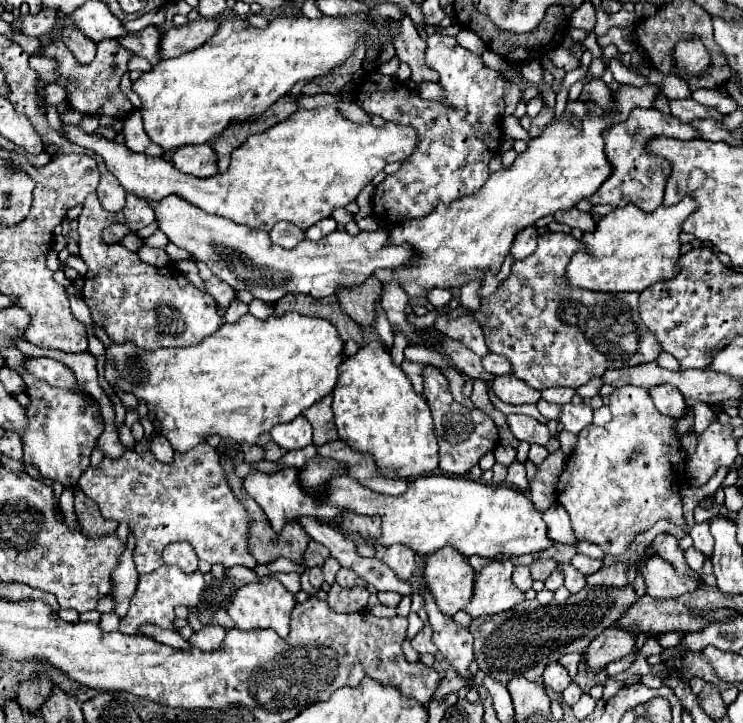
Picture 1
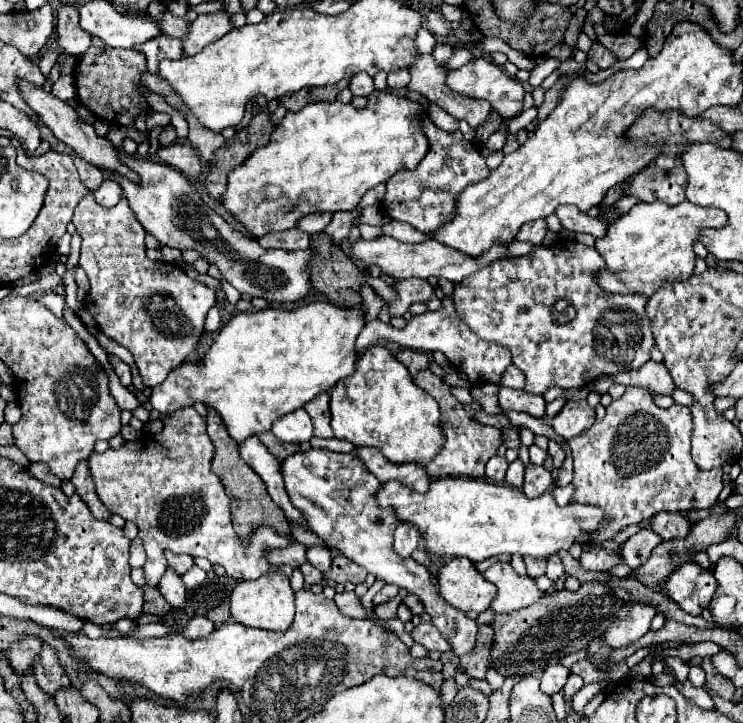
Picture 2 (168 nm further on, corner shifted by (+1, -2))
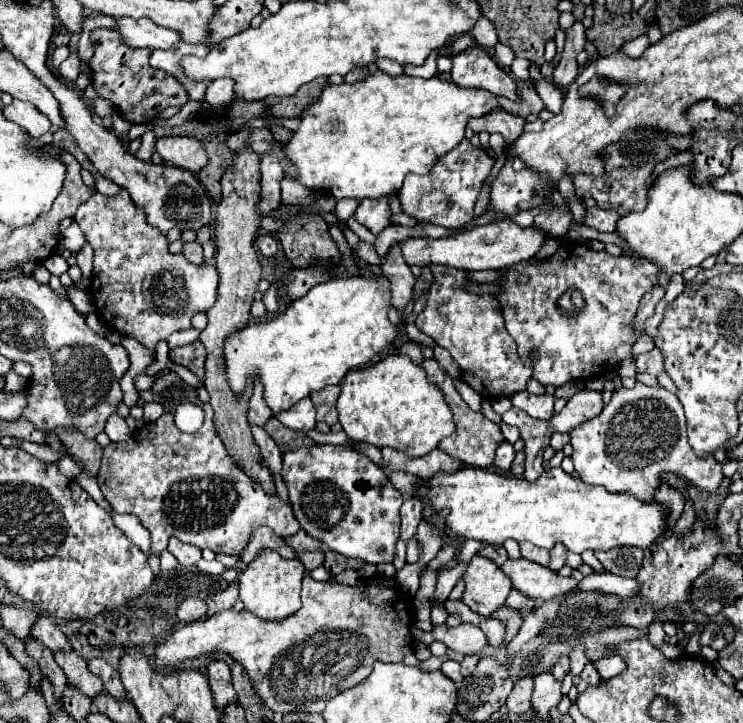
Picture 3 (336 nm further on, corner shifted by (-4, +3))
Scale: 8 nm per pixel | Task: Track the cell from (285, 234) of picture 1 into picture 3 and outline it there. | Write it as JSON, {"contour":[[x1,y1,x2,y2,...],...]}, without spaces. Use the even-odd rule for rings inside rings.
{"contour":[[262,234,258,238,258,250,264,254,264,257,273,257,278,251,278,241,272,237,272,234]]}

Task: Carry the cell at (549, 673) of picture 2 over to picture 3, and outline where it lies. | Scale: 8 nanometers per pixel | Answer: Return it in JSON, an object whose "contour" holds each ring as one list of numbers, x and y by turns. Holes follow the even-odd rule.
{"contour":[[562,656,560,660,558,660,558,664,552,668,552,674,554,674,554,678,556,680,564,680,564,676,570,672,570,660,568,660,568,656]]}

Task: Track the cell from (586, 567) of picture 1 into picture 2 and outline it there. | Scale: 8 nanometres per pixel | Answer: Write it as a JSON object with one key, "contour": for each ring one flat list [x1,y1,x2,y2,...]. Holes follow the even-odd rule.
{"contour":[[603,547,585,549,581,555,581,567,591,571,611,571,619,563,623,563,619,551,607,551]]}

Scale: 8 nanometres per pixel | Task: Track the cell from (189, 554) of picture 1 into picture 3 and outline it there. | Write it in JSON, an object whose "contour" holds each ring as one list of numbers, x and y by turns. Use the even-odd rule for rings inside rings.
{"contour":[[172,538,172,540,170,540,168,552,174,554,182,566,194,566,194,564,202,558,200,548,192,546,192,544,184,544,184,542,180,542,178,538]]}

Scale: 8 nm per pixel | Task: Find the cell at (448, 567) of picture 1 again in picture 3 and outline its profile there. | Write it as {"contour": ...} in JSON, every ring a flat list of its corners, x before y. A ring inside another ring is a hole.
{"contour":[[478,554,468,562,462,578,462,602,480,616,490,616,494,610,498,610,512,590,510,578,506,578,506,574,494,562]]}

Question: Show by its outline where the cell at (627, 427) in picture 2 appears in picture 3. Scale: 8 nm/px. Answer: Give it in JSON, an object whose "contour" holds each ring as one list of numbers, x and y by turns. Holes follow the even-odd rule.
{"contour":[[636,382,634,388,626,390,620,388,612,394,612,400,604,406,604,410,586,422,584,426,578,426,572,430,572,446,574,446,574,468,580,474,580,480,586,484,602,484,608,492,624,492,632,494,642,502,654,502,654,494,662,484,662,474,676,474,686,478,686,482,702,492,716,494,720,488,720,482,724,478,722,464,714,458,696,458,692,454,692,448,688,446,686,436,686,420,684,420,684,408,680,406,680,400,670,394,662,386,646,386,642,382]]}

